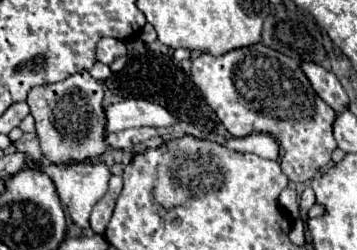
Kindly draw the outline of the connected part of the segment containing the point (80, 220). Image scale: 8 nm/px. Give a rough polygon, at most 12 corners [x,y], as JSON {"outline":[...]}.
{"outline":[[46,163],[72,221],[88,229],[108,189],[108,165]]}

